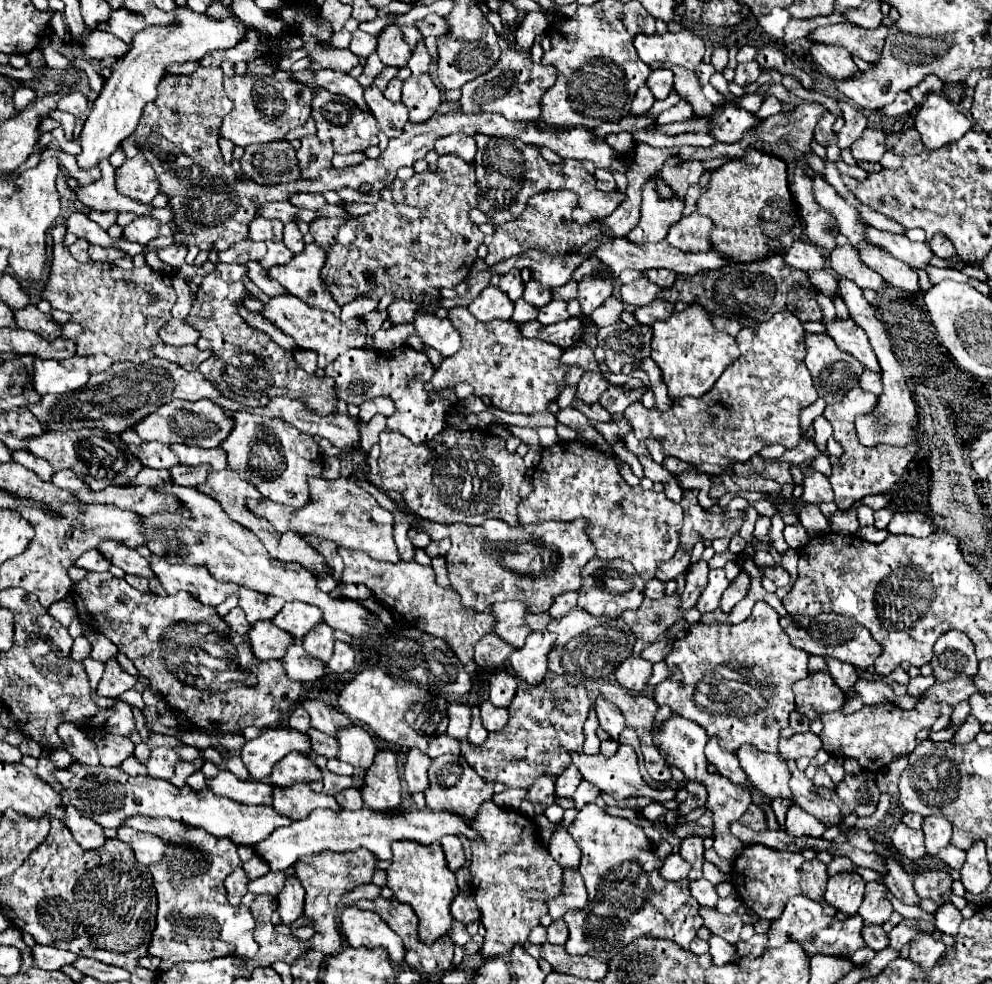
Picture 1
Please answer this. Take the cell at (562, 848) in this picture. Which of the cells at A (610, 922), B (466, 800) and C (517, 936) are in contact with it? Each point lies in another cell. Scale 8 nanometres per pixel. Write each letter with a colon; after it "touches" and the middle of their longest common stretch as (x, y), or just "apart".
A: touches (577, 845)
B: apart
C: touches (553, 858)

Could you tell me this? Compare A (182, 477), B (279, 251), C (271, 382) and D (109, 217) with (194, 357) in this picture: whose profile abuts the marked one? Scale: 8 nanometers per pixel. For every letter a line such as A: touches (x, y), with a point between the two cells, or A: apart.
A: apart
B: apart
C: touches (204, 349)
D: apart

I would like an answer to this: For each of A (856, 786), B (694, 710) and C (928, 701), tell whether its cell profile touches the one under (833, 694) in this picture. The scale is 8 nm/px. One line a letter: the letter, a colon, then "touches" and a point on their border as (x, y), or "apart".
A: apart
B: touches (793, 686)
C: touches (830, 711)

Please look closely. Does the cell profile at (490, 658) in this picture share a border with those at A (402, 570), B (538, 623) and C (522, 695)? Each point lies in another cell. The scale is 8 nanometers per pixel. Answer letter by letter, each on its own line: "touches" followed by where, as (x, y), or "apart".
A: touches (475, 644)
B: apart
C: apart

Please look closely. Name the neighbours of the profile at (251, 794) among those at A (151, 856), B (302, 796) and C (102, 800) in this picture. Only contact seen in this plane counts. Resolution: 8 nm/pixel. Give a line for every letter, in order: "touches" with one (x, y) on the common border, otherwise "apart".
A: apart
B: touches (270, 795)
C: touches (235, 800)

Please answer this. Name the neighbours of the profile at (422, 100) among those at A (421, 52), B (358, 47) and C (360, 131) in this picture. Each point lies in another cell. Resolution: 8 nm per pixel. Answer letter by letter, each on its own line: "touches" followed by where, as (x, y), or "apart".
A: touches (419, 74)
B: apart
C: apart

